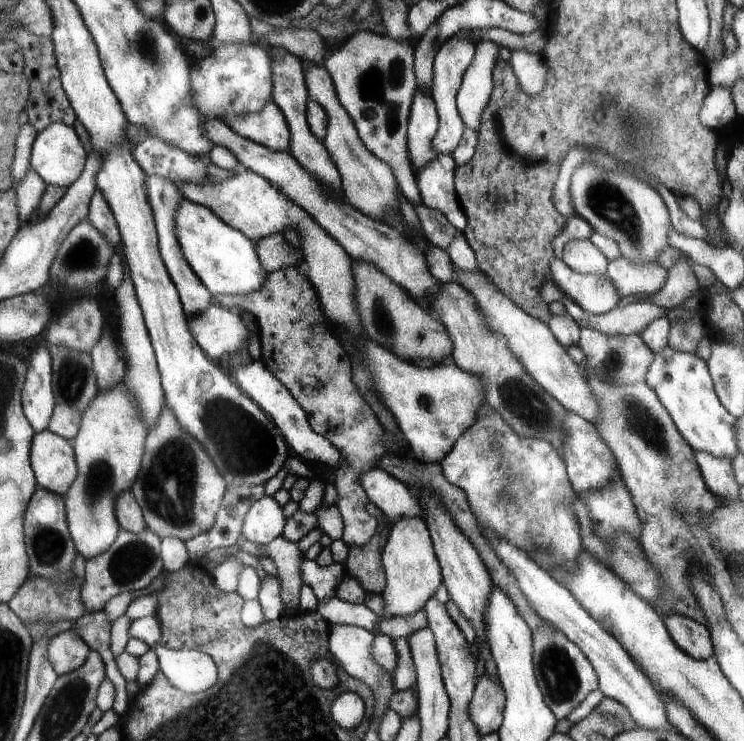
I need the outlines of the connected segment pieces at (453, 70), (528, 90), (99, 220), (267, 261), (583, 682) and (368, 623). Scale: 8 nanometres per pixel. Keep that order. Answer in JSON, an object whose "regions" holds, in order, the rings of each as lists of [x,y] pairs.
{"regions":[[[[458,31],[448,39],[435,56],[433,64],[433,83],[431,86],[431,97],[437,107],[437,114],[440,118],[440,126],[434,138],[434,148],[438,153],[450,154],[458,146],[463,137],[465,124],[462,122],[459,110],[457,109],[457,92],[460,88],[464,71],[470,66],[475,51],[476,40],[472,38],[472,33],[468,31]]],[[[511,51],[514,74],[517,75],[521,89],[527,95],[537,95],[546,86],[549,66],[541,55],[524,51]]],[[[98,190],[91,198],[87,218],[89,218],[92,226],[97,228],[102,236],[105,236],[111,247],[118,250],[121,246],[119,228],[110,205],[105,201],[104,195]]],[[[283,233],[269,234],[267,237],[257,240],[257,259],[266,272],[277,271],[288,267],[302,268],[304,254],[300,248],[289,246],[289,242],[283,237]]],[[[552,624],[544,630],[533,631],[533,634],[533,666],[536,668],[537,682],[550,710],[558,721],[563,721],[590,692],[599,688],[597,674],[581,648]]],[[[332,597],[327,601],[318,603],[316,611],[320,618],[330,622],[331,625],[352,625],[371,632],[374,636],[379,633],[374,630],[379,618],[364,604],[354,604]]]]}

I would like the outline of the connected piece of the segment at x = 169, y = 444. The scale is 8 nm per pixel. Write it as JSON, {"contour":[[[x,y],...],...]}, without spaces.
{"contour":[[[169,406],[161,410],[161,416],[157,418],[145,441],[141,472],[138,473],[136,481],[130,488],[136,502],[141,506],[147,527],[160,538],[175,536],[186,542],[212,528],[226,488],[226,478],[222,476],[218,466],[215,465],[197,438],[181,427]]]}

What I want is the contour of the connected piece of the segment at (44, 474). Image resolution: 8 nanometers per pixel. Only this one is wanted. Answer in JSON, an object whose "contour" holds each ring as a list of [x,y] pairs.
{"contour":[[[49,428],[37,433],[33,444],[33,465],[38,486],[63,497],[79,476],[73,443]]]}

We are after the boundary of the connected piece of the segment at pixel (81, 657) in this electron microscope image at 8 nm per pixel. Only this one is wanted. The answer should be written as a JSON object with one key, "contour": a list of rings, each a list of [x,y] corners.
{"contour":[[[73,630],[54,635],[47,648],[50,664],[58,675],[65,675],[84,665],[90,650]]]}

